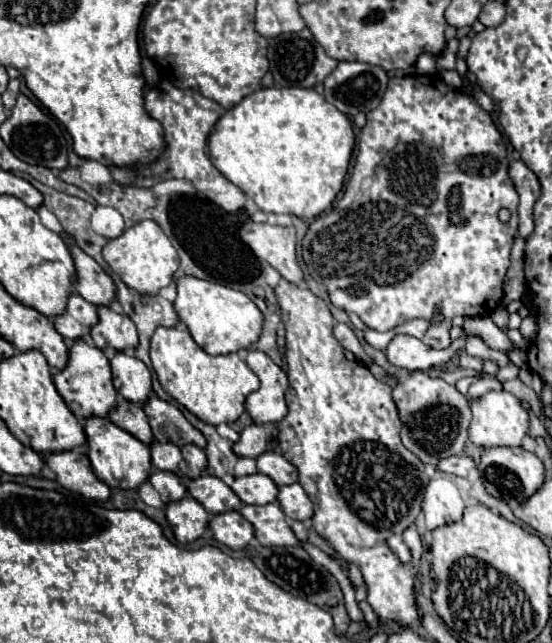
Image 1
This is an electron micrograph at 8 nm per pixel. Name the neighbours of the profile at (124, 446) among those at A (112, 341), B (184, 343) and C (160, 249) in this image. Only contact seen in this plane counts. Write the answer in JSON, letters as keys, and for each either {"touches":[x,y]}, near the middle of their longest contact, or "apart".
{"A":"apart","B":"apart","C":"apart"}

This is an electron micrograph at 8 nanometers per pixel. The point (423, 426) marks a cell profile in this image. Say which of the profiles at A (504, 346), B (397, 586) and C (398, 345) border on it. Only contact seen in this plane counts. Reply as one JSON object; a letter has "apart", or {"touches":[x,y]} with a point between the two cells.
{"A":"apart","B":{"touches":[401,428]},"C":{"touches":[419,370]}}

